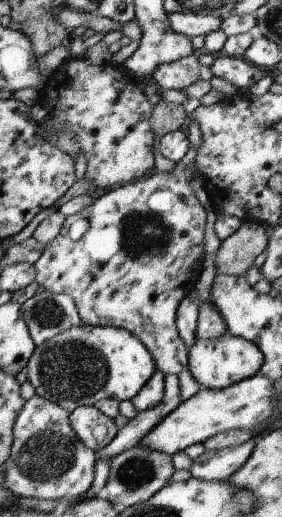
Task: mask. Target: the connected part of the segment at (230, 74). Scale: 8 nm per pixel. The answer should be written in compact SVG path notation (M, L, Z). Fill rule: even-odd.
M221 53L215 56L210 70L213 76L225 79L237 89L255 85L266 73L261 68L246 62L242 57L229 57Z

